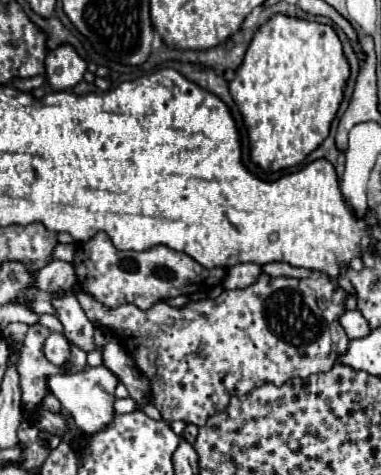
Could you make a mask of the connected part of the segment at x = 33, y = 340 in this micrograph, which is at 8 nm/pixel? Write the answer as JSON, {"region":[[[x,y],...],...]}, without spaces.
{"region":[[[40,324],[30,326],[26,342],[20,352],[18,374],[20,374],[20,386],[22,386],[22,404],[26,412],[32,412],[48,394],[46,376],[58,372],[58,366],[50,364],[42,352],[42,346],[48,334],[50,330]]]}

